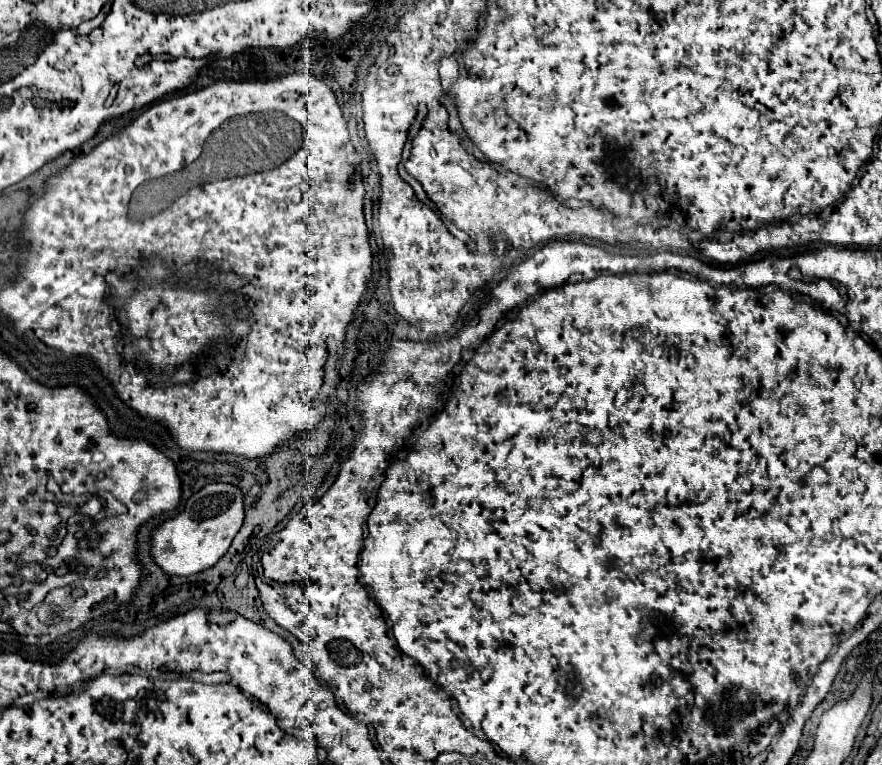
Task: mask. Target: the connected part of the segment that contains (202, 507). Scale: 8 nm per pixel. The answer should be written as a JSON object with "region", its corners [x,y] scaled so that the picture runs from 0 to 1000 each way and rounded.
{"region":[[[239,630],[221,643],[207,669],[187,680],[173,695],[173,729],[189,748],[198,753],[217,753],[239,742],[262,714],[262,706],[271,695],[278,680],[278,654],[273,638],[255,630]]]}

